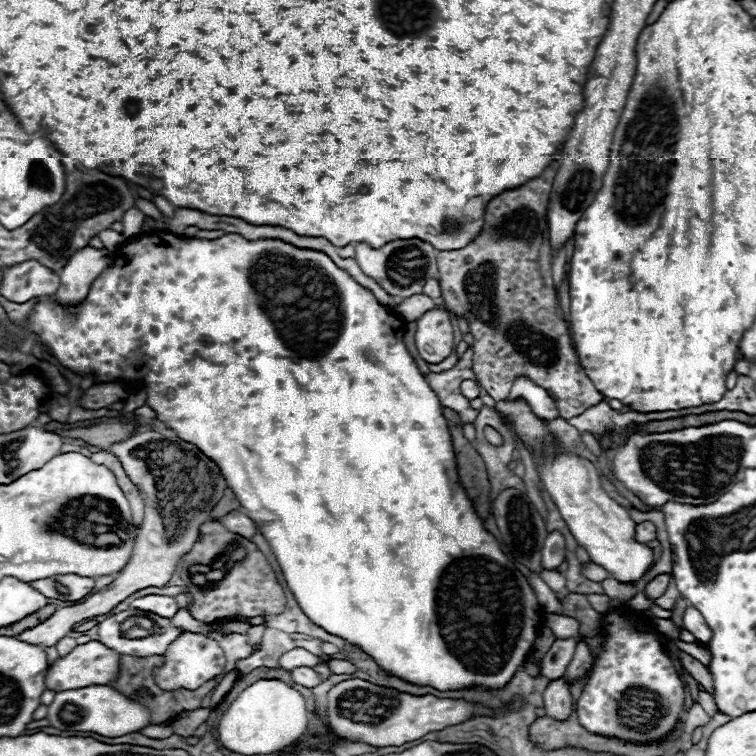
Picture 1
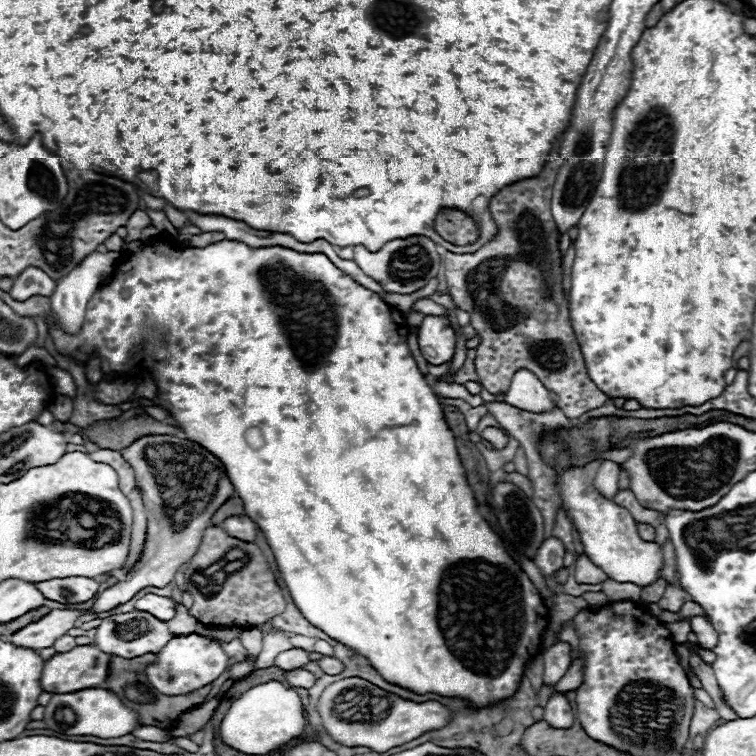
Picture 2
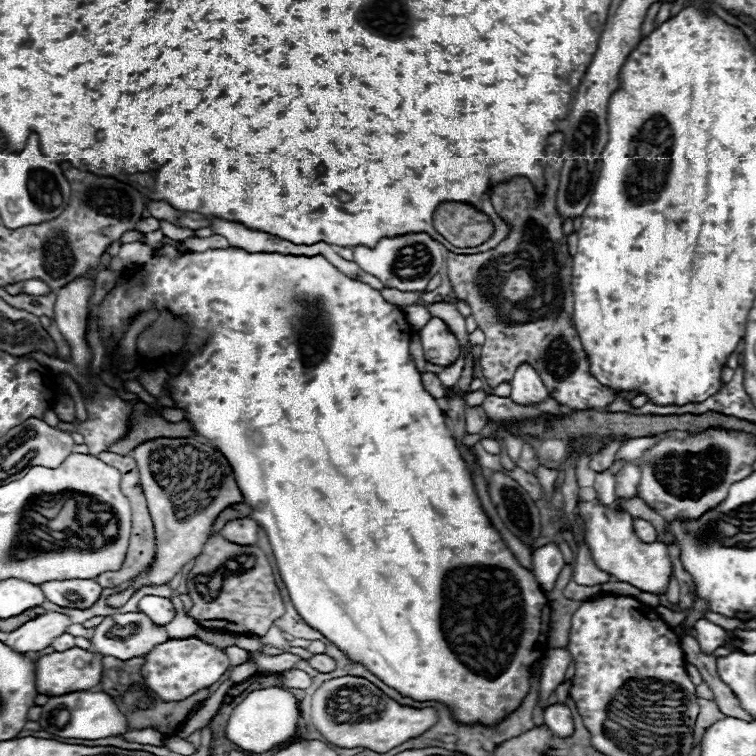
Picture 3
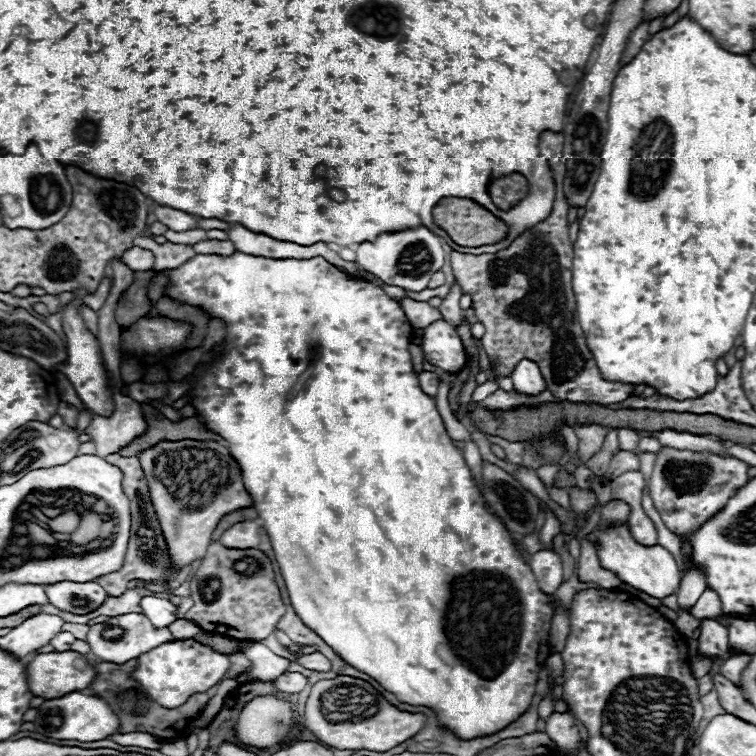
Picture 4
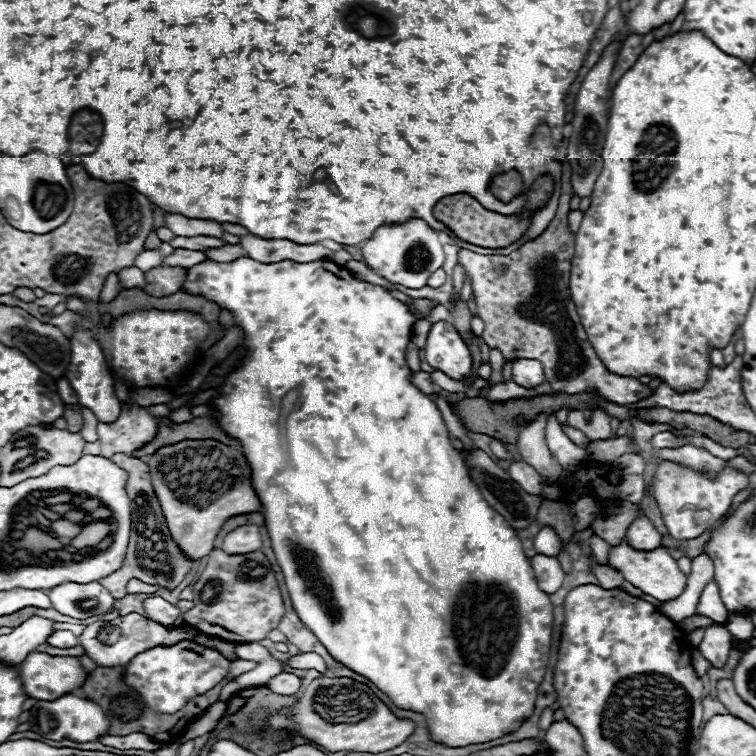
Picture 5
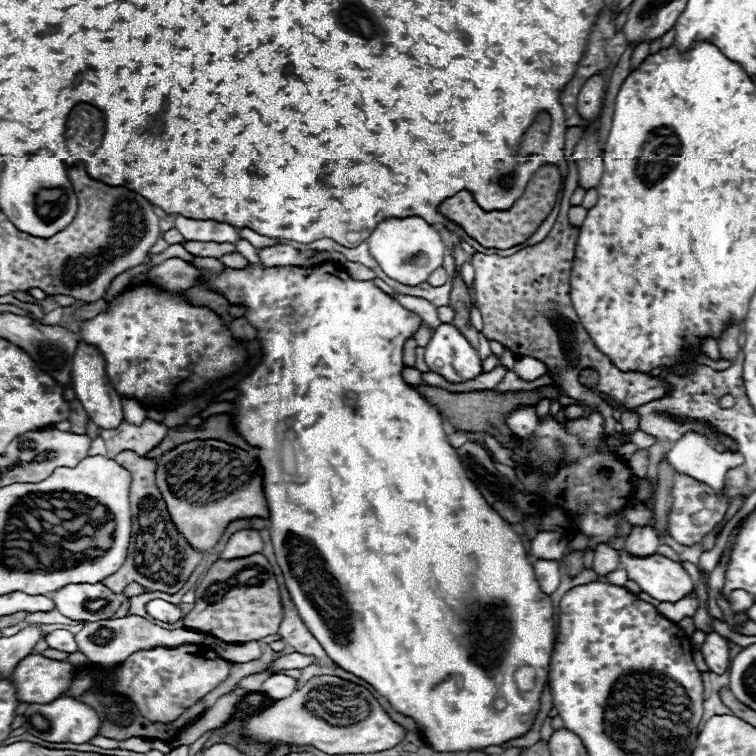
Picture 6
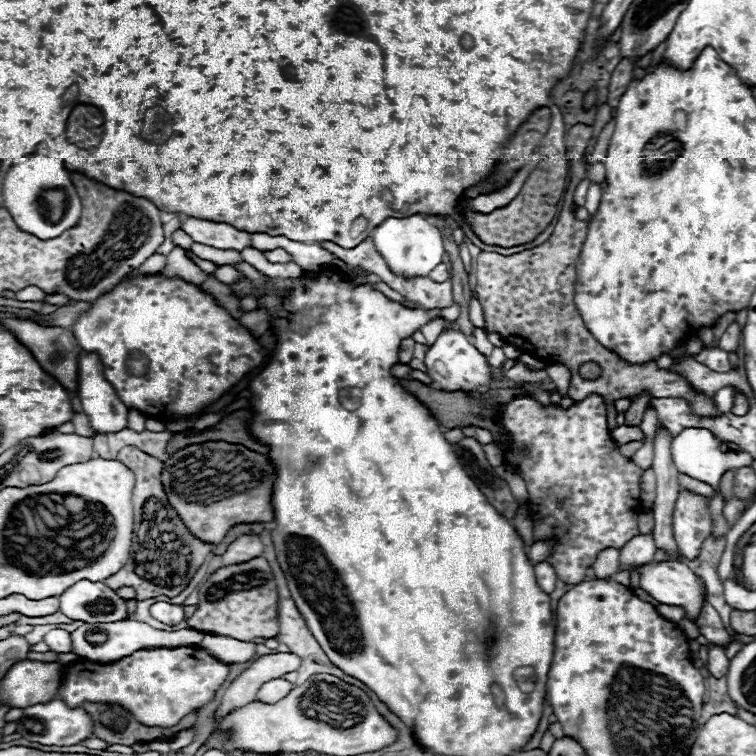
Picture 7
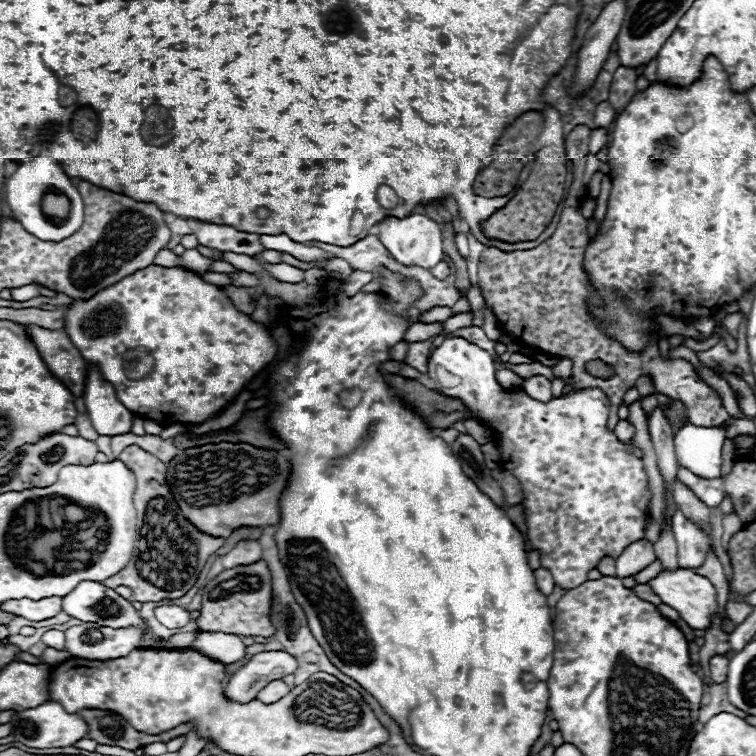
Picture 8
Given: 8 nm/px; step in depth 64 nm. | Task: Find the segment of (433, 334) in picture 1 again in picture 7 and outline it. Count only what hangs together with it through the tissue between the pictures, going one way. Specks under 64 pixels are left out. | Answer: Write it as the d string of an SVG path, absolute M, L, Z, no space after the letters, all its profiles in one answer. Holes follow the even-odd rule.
M448 330L448 332L442 332L438 336L438 340L430 346L430 350L426 352L426 368L428 368L428 376L434 380L434 384L440 388L440 390L446 390L446 392L488 392L490 388L494 388L496 384L492 382L492 368L486 360L486 356L476 350L468 338L462 334L462 332L454 332L454 330Z

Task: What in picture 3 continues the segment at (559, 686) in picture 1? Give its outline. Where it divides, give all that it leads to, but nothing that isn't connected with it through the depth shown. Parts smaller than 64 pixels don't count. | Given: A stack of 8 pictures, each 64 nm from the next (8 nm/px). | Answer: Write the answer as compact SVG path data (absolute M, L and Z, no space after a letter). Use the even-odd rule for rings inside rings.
M552 704L546 712L544 712L544 722L546 726L552 730L552 734L560 736L560 738L568 738L574 734L574 720L572 720L572 712L570 708L562 706L562 704Z

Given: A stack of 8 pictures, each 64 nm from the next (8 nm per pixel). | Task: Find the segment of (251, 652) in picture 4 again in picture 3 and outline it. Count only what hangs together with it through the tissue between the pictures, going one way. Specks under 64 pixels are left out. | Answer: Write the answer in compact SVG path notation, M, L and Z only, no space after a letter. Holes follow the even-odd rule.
M262 650L254 654L256 672L258 674L282 674L284 670L290 670L300 658L294 654L282 654L282 656L268 656Z

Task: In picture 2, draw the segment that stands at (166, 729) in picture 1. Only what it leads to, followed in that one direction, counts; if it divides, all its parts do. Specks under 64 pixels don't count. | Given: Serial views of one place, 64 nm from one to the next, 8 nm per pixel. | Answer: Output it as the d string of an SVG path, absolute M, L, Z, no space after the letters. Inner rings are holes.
M138 726L130 734L140 740L146 740L146 742L166 742L168 738L172 738L172 734L168 730L162 730L156 726Z

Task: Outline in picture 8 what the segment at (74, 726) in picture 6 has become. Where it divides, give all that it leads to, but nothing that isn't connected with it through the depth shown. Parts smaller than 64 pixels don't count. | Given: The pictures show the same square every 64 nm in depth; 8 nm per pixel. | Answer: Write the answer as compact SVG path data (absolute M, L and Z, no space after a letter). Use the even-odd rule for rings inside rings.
M46 702L36 708L22 710L10 718L12 726L12 736L16 742L22 742L30 748L62 748L62 746L72 746L80 738L86 736L86 722L78 714L68 714L58 702Z

